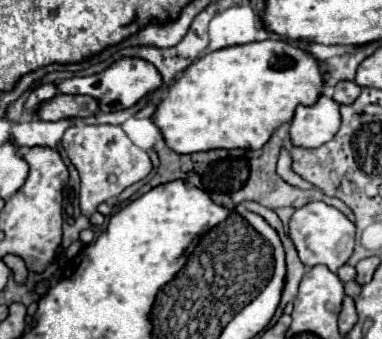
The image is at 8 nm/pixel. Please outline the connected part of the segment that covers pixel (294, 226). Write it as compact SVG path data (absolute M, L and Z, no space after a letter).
M311 201L299 209L295 209L291 223L289 223L289 237L293 239L299 259L307 265L327 265L331 271L337 271L353 253L355 245L355 223L351 223L339 209L323 203Z

